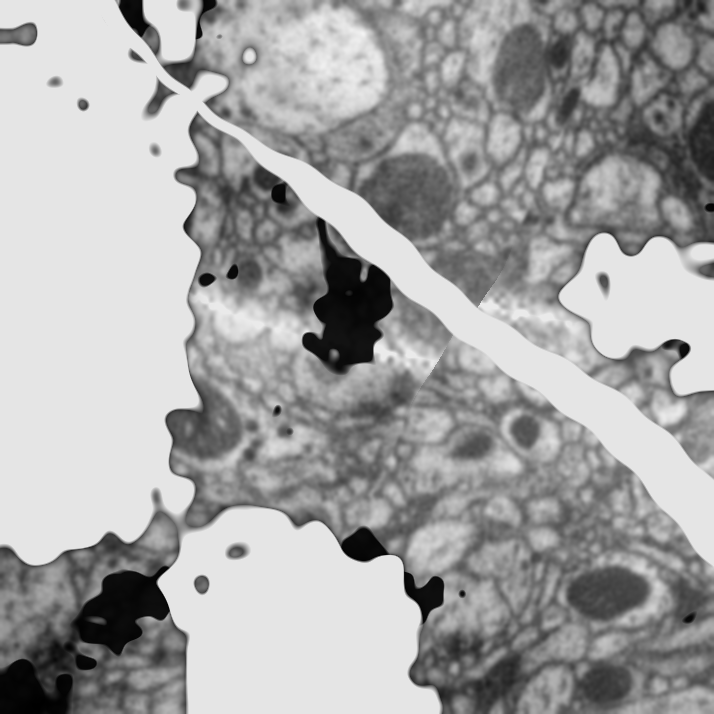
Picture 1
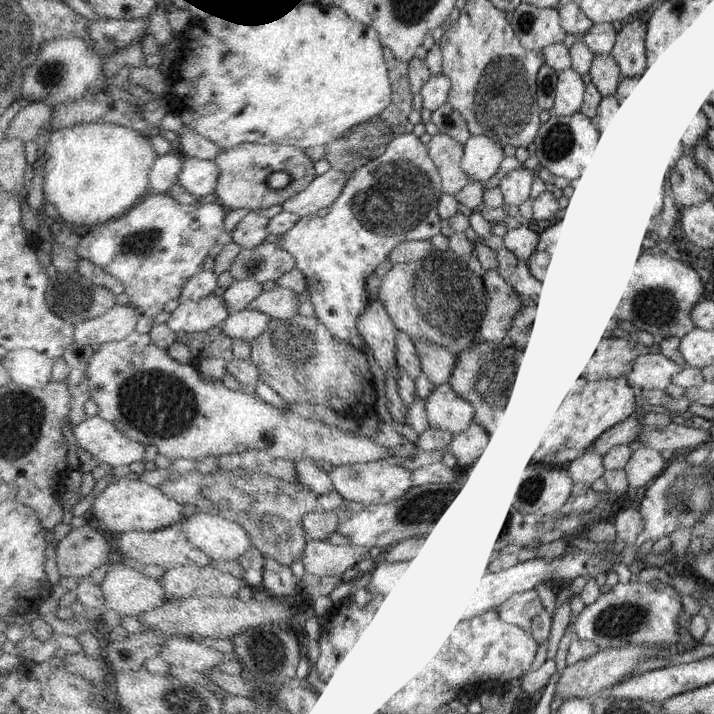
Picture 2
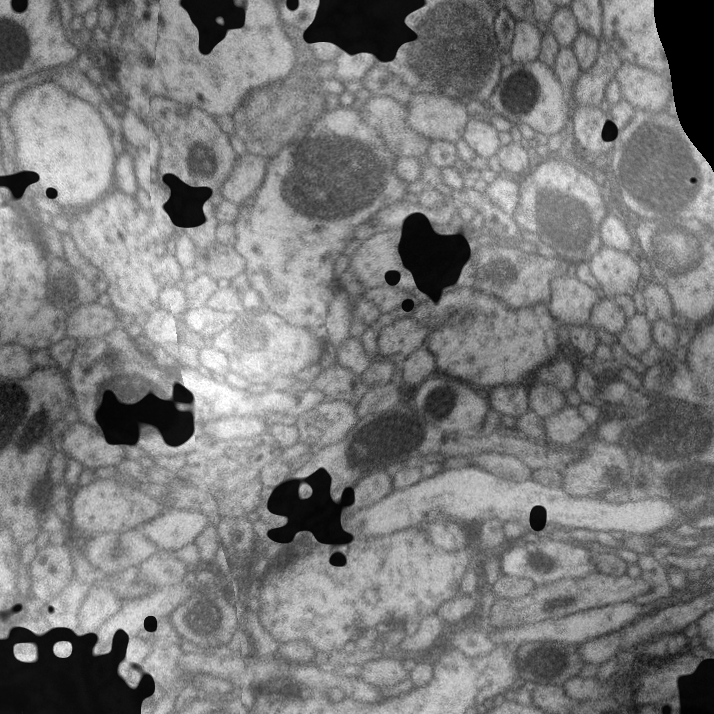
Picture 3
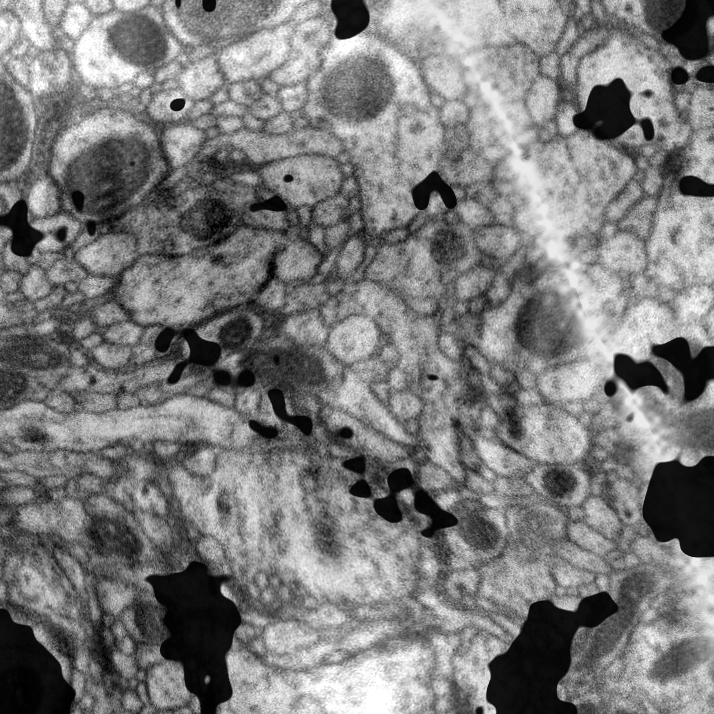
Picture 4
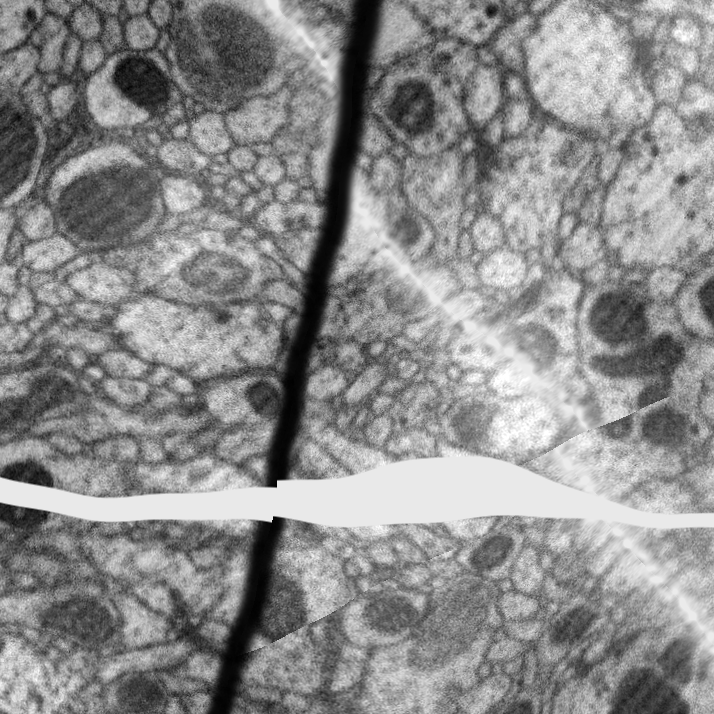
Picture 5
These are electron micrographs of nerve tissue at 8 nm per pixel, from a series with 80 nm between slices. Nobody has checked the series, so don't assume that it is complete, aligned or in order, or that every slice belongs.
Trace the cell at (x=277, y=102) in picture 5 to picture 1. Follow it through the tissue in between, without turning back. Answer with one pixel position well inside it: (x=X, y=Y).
(x=505, y=138)

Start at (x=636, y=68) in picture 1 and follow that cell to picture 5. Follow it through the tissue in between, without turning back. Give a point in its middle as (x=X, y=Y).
(x=47, y=37)

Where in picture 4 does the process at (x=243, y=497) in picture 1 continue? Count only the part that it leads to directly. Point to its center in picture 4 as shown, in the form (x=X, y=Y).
(x=452, y=395)

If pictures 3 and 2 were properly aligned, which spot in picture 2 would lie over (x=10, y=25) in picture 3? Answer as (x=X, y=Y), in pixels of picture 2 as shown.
(x=62, y=55)

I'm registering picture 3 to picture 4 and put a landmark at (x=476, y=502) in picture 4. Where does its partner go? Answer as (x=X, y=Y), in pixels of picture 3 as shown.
(x=198, y=581)

